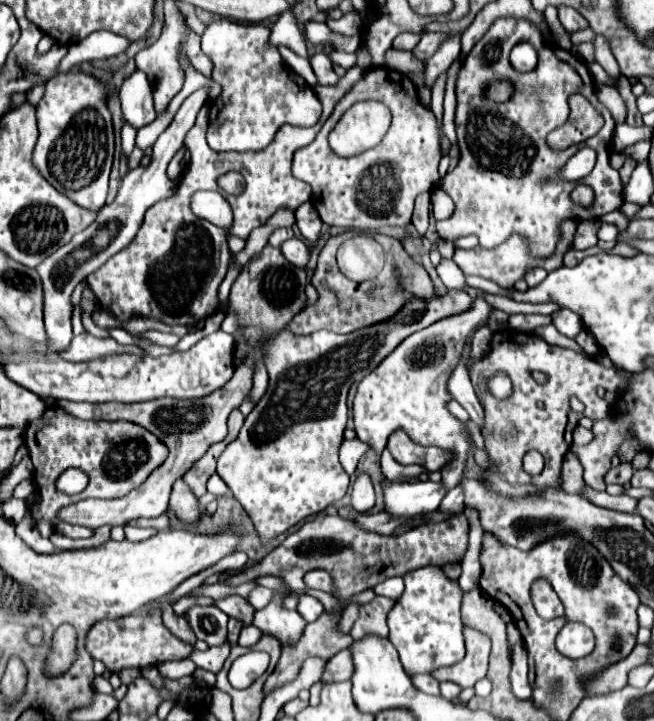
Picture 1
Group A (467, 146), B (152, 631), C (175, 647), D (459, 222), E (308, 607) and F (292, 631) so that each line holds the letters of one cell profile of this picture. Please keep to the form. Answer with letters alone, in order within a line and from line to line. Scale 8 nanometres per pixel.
A D
B C
E
F

